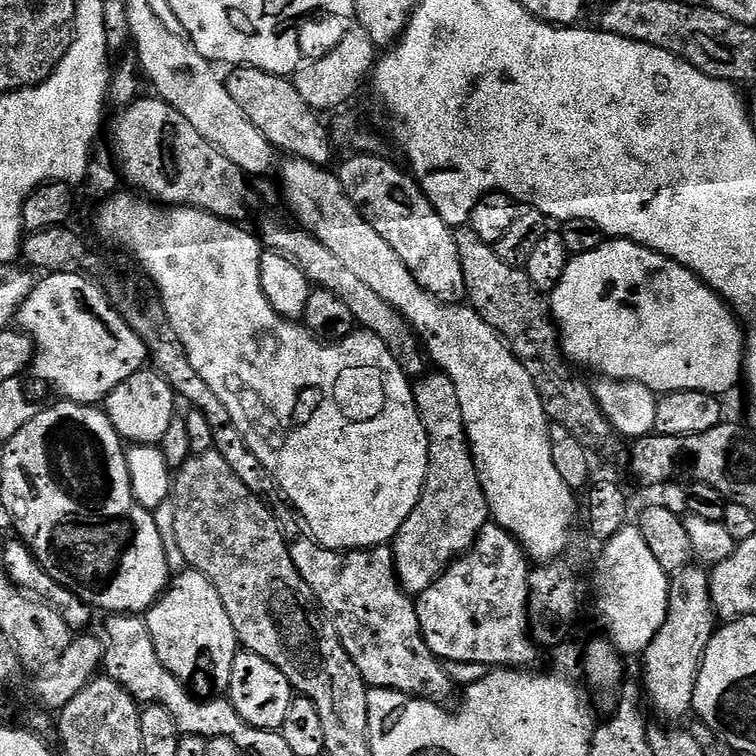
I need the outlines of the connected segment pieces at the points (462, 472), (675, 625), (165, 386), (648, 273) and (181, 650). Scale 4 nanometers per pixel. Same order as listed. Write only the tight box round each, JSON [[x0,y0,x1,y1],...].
[[390,370,490,598],[642,566,718,720],[102,370,178,446],[550,238,746,397],[146,570,238,698]]

